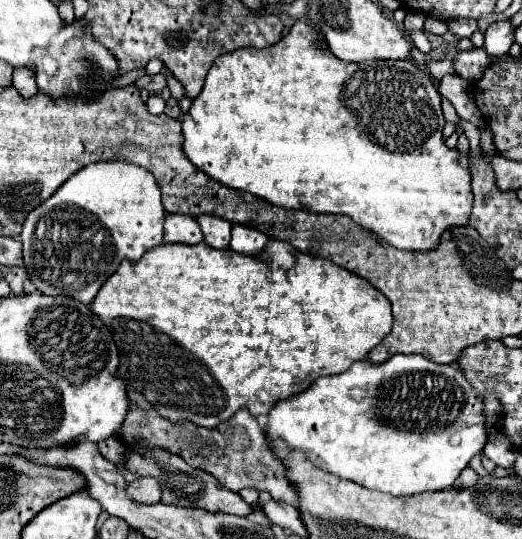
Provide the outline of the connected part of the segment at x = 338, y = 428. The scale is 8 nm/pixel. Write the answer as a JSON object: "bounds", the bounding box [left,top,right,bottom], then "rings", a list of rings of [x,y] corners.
{"bounds":[264,354,486,496],"rings":[[[396,354],[390,360],[382,362],[382,364],[372,364],[368,360],[358,360],[352,364],[350,370],[346,370],[344,374],[336,374],[336,376],[322,376],[318,380],[314,380],[314,384],[306,390],[306,392],[298,392],[292,394],[290,398],[278,400],[270,412],[268,412],[268,422],[264,426],[264,436],[268,442],[274,440],[284,440],[292,450],[300,450],[304,454],[308,454],[310,462],[338,478],[344,480],[352,480],[356,484],[362,484],[370,490],[382,490],[388,492],[392,496],[412,496],[412,494],[422,494],[422,492],[438,492],[444,488],[450,488],[454,484],[454,480],[460,476],[460,472],[468,466],[470,458],[478,452],[482,452],[484,444],[486,444],[486,430],[484,430],[484,404],[482,400],[476,398],[474,390],[470,388],[470,384],[466,382],[466,378],[462,376],[462,372],[454,366],[454,364],[436,364],[424,356],[406,356],[406,354]]]}

